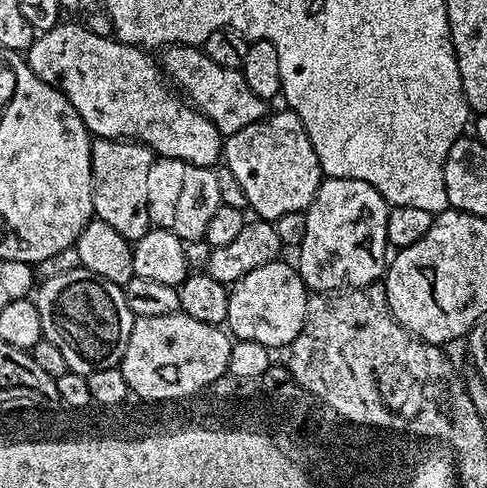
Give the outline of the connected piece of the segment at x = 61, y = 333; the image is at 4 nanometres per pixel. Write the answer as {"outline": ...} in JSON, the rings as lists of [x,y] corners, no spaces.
{"outline":[[[81,267],[42,280],[36,288],[36,303],[40,310],[42,335],[60,349],[60,354],[64,354],[69,371],[87,377],[96,370],[121,365],[136,319],[132,310],[128,310],[123,285],[108,282]]]}

